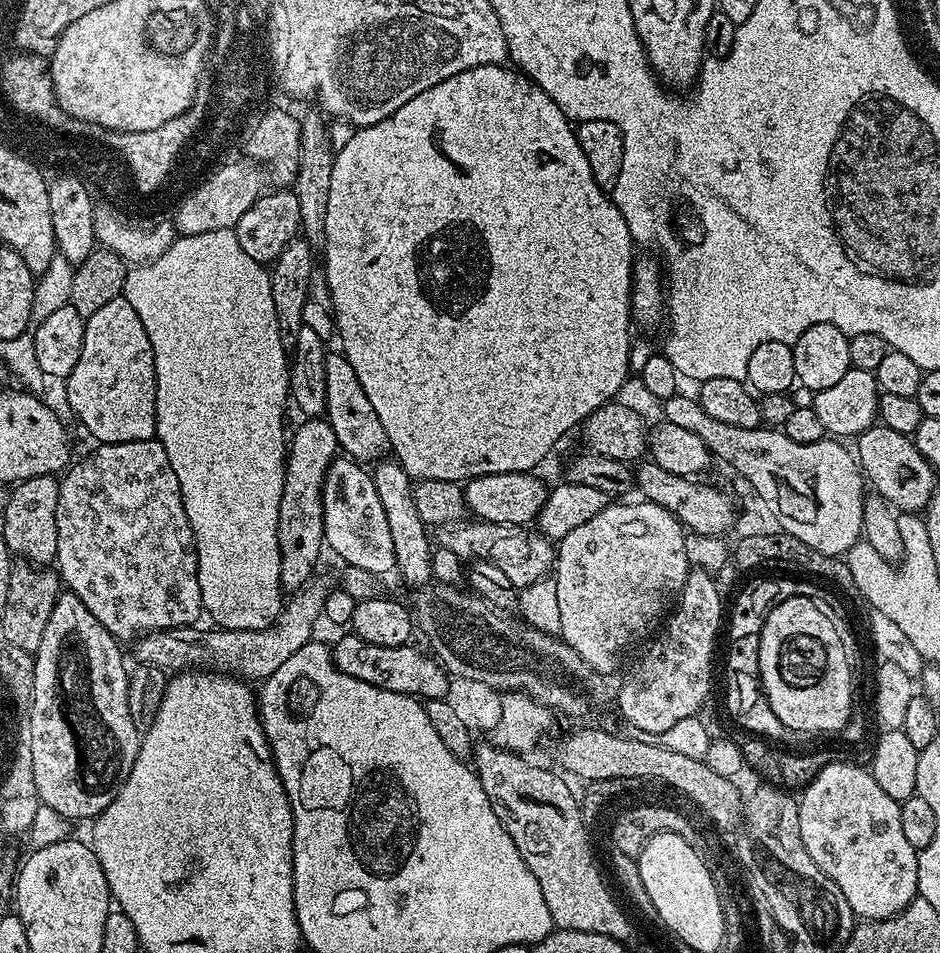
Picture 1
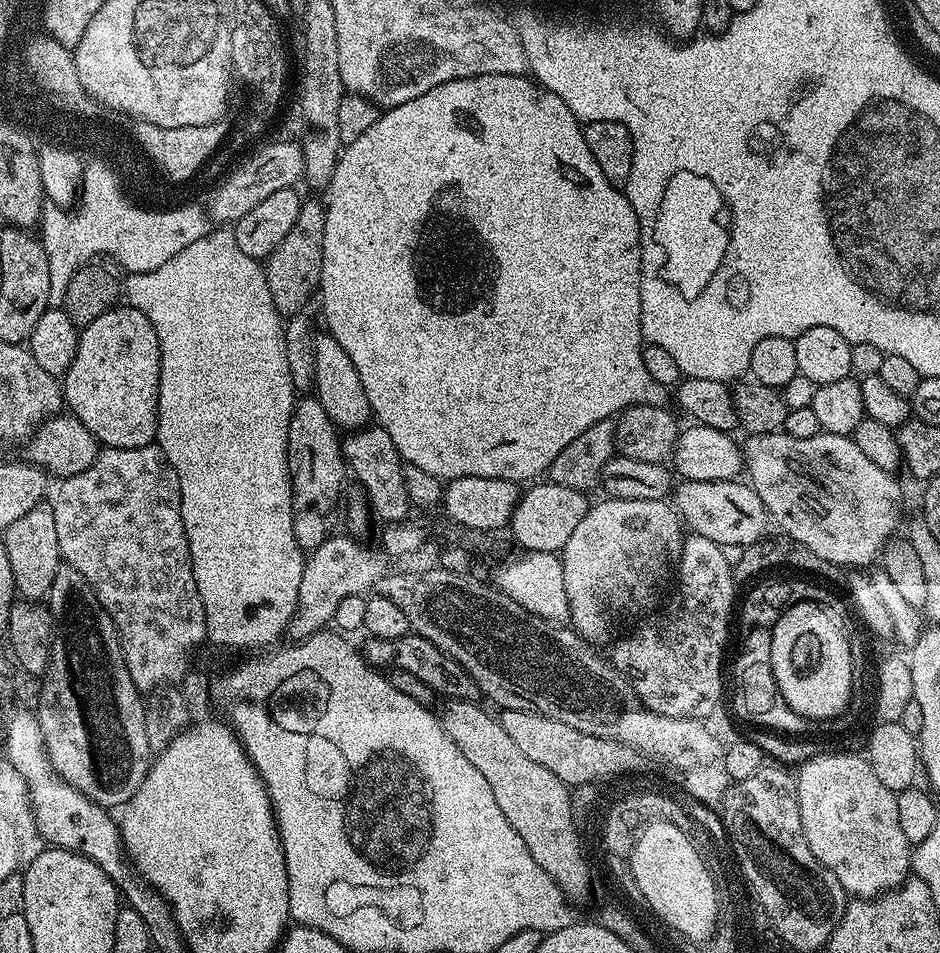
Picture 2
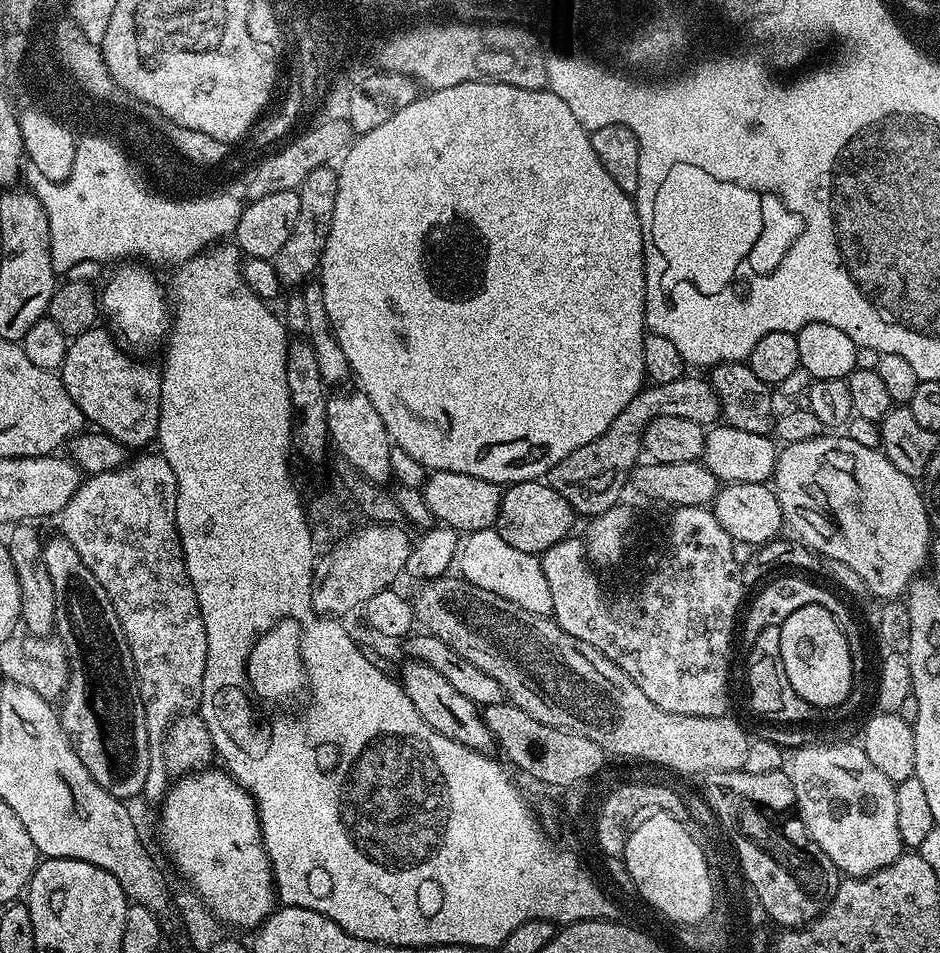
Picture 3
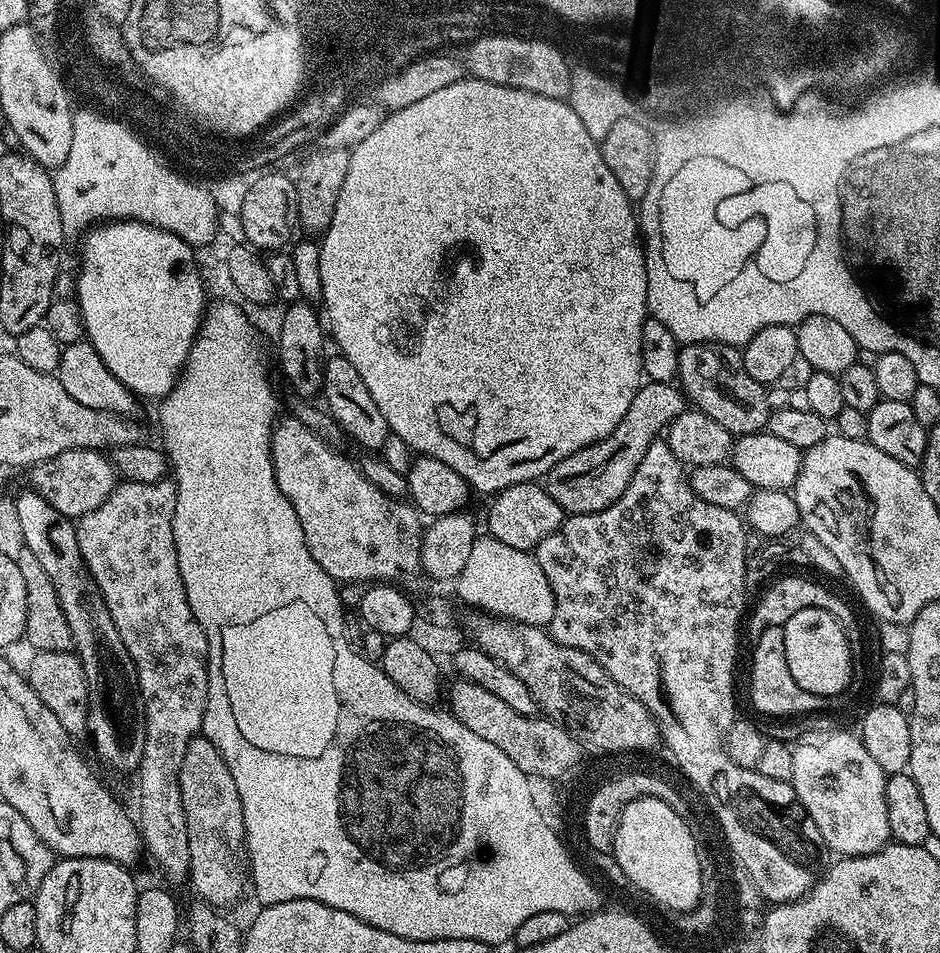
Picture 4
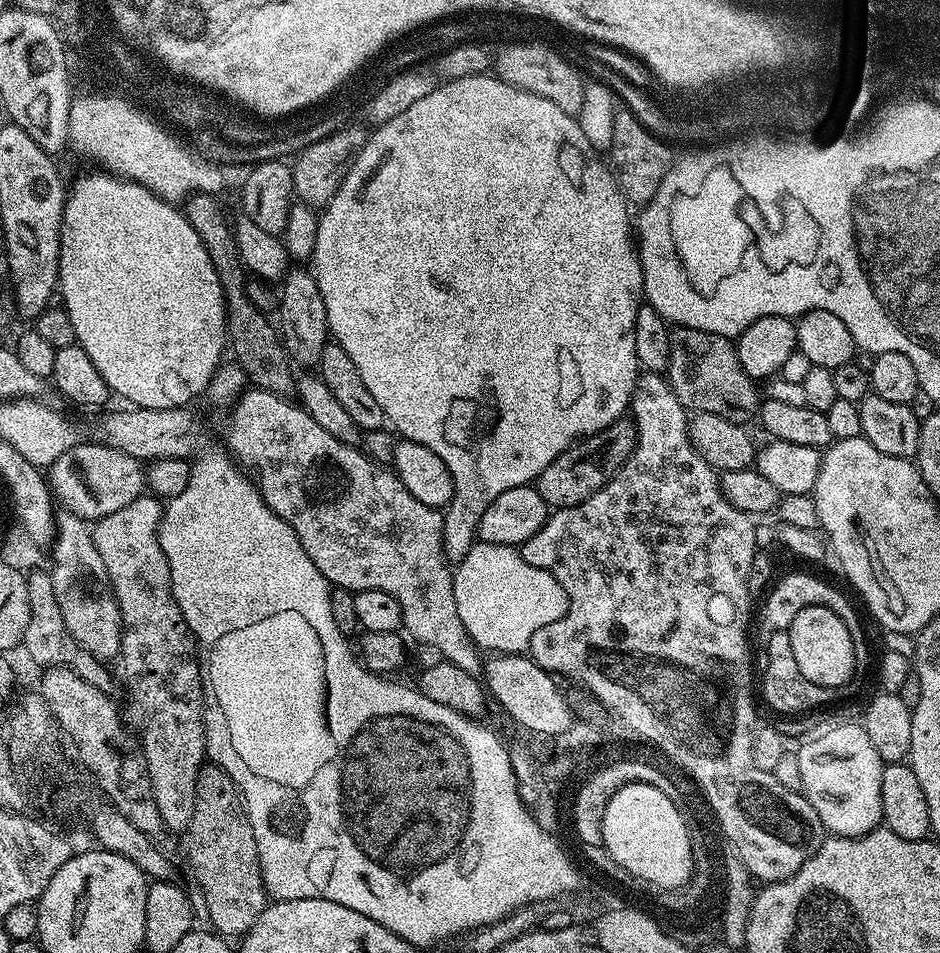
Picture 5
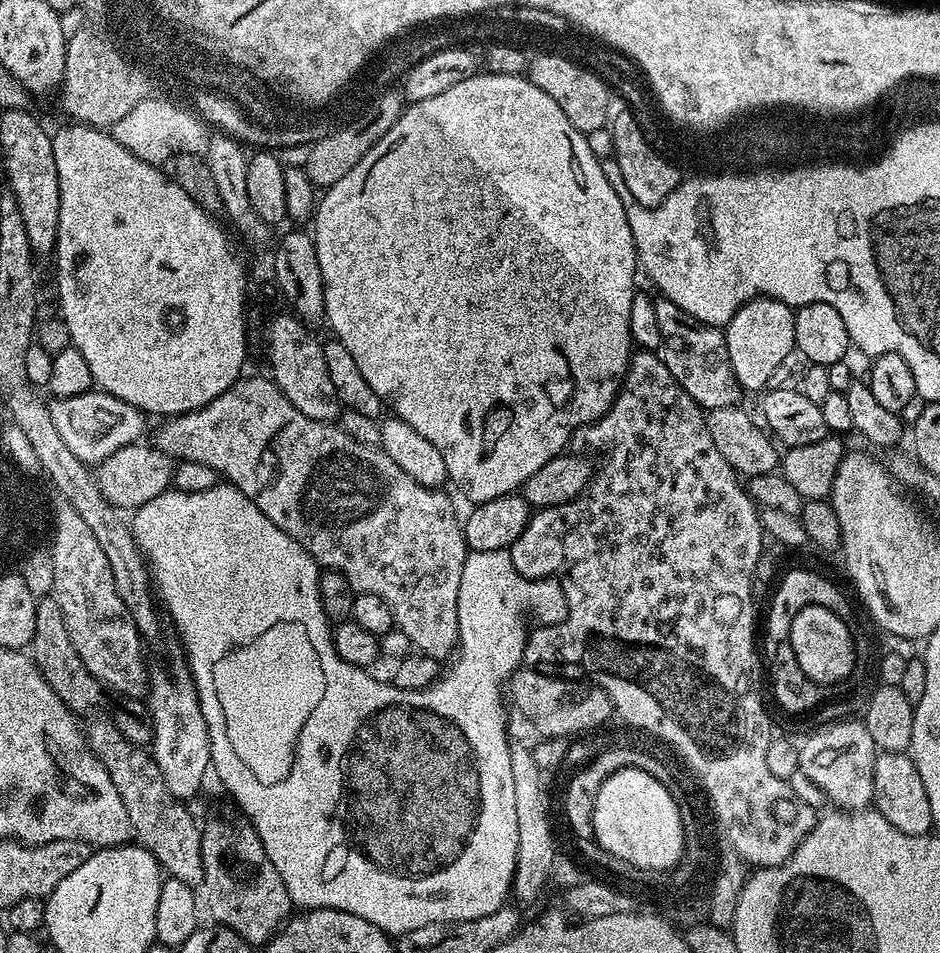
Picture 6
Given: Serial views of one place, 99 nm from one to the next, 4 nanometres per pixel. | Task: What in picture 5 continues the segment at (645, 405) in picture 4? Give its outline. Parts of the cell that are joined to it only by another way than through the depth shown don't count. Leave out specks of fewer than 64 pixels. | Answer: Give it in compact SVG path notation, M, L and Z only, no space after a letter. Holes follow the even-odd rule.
M621 418L614 421L609 428L595 432L592 436L573 444L562 454L558 454L558 458L554 458L554 462L550 462L550 466L546 466L546 470L542 470L542 474L536 477L534 486L538 494L542 494L549 509L578 506L586 502L586 498L602 490L602 486L606 486L610 478L614 478L614 474L628 461L634 449L636 429L633 421Z

